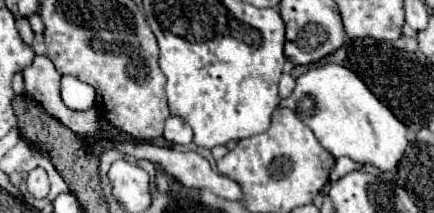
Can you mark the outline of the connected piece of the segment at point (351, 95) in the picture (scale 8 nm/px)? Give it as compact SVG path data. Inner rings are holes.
M323 63L297 79L297 87L293 93L281 101L283 107L291 109L319 139L319 143L333 155L333 157L351 157L363 165L373 165L383 171L391 171L401 161L409 141L407 141L407 127L369 91L365 81L353 73L351 69L337 65L337 63Z

